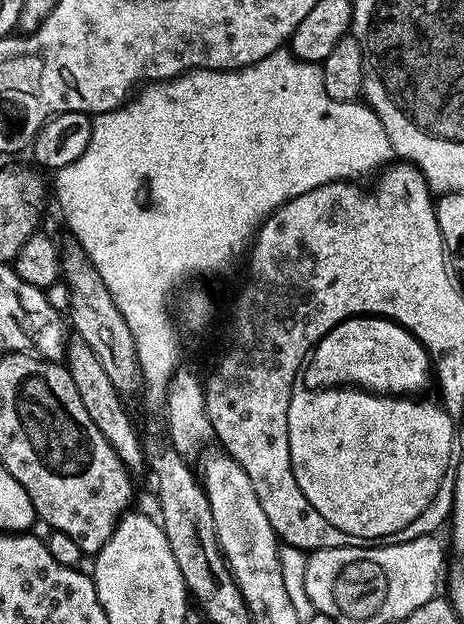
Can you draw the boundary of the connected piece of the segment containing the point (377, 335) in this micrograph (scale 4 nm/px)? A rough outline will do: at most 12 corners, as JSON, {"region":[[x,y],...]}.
{"region":[[346,318],[308,355],[304,382],[426,390],[432,363],[409,330]]}

